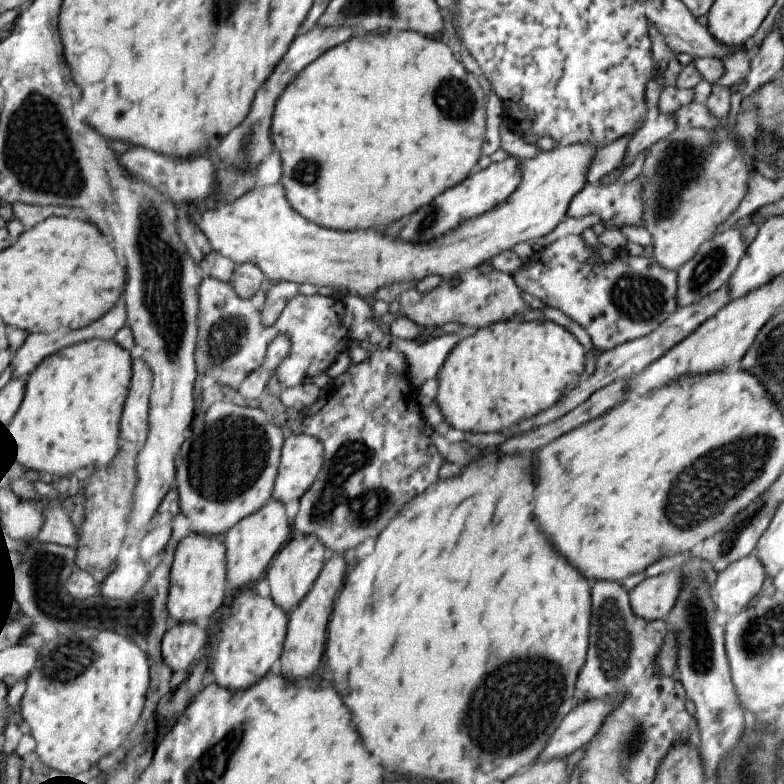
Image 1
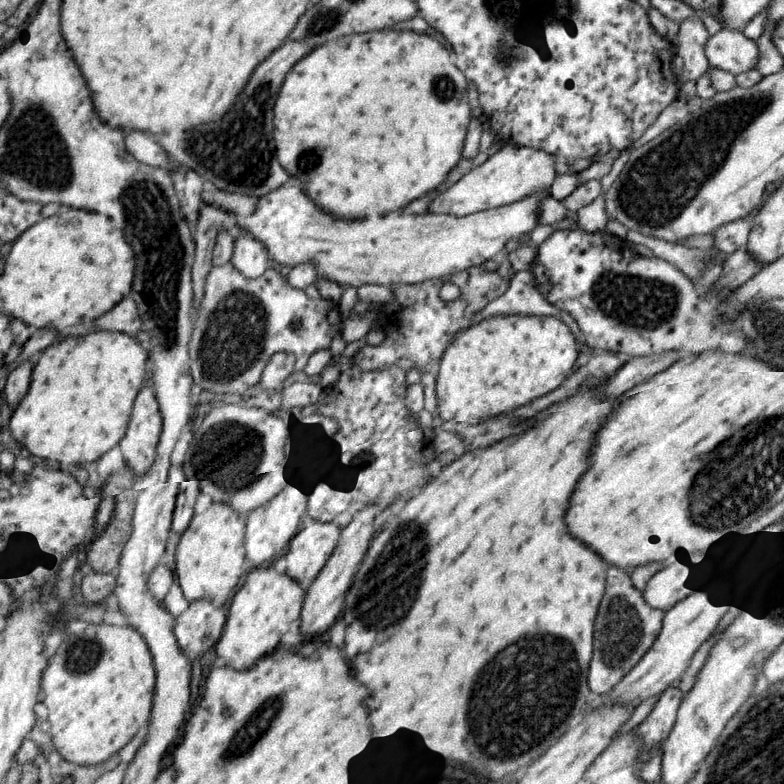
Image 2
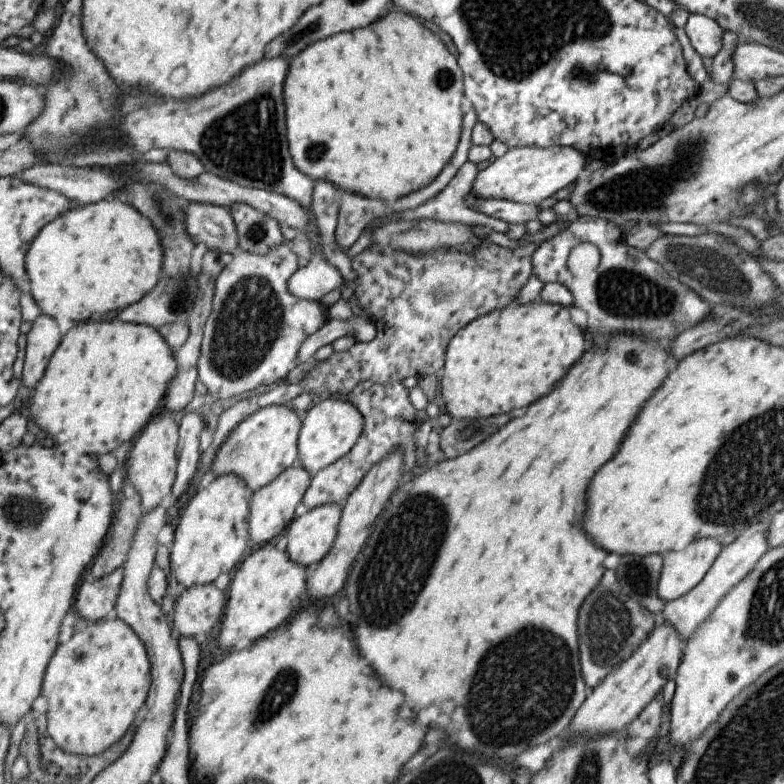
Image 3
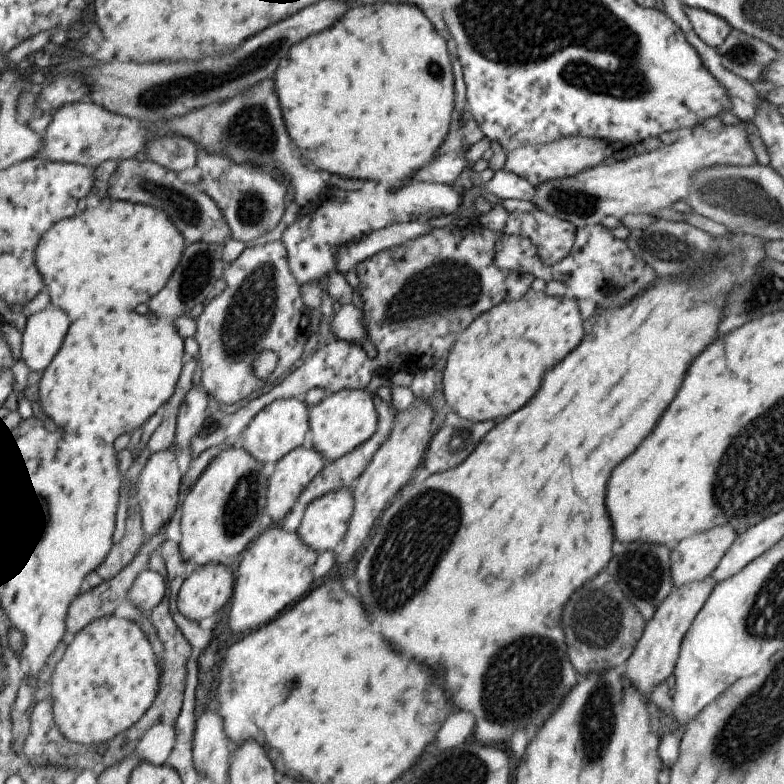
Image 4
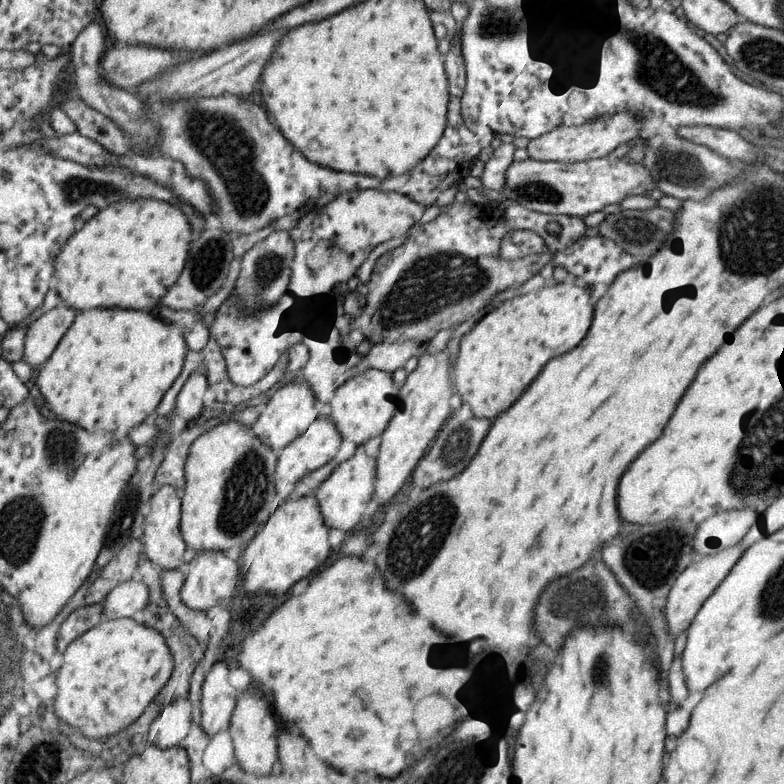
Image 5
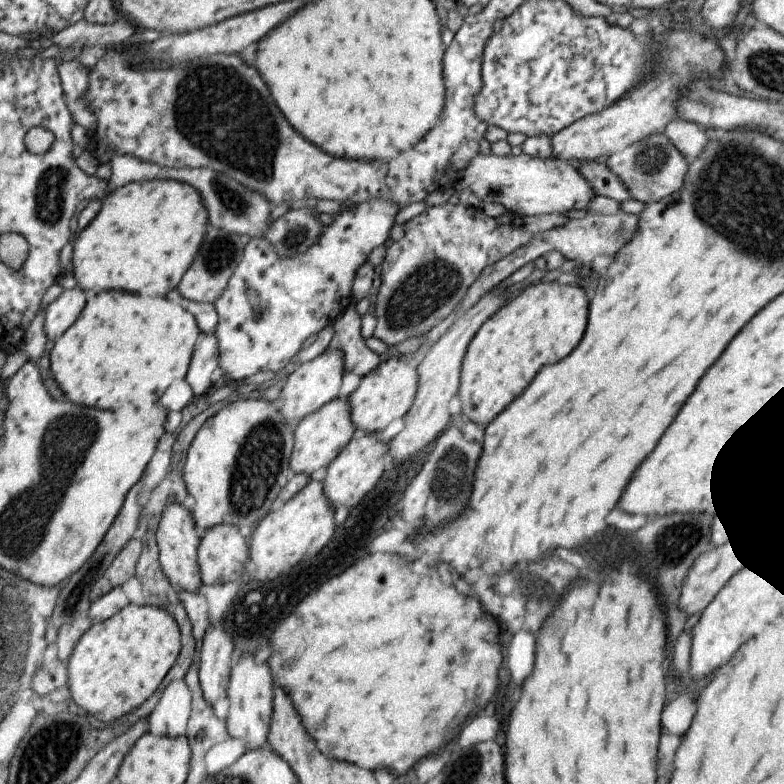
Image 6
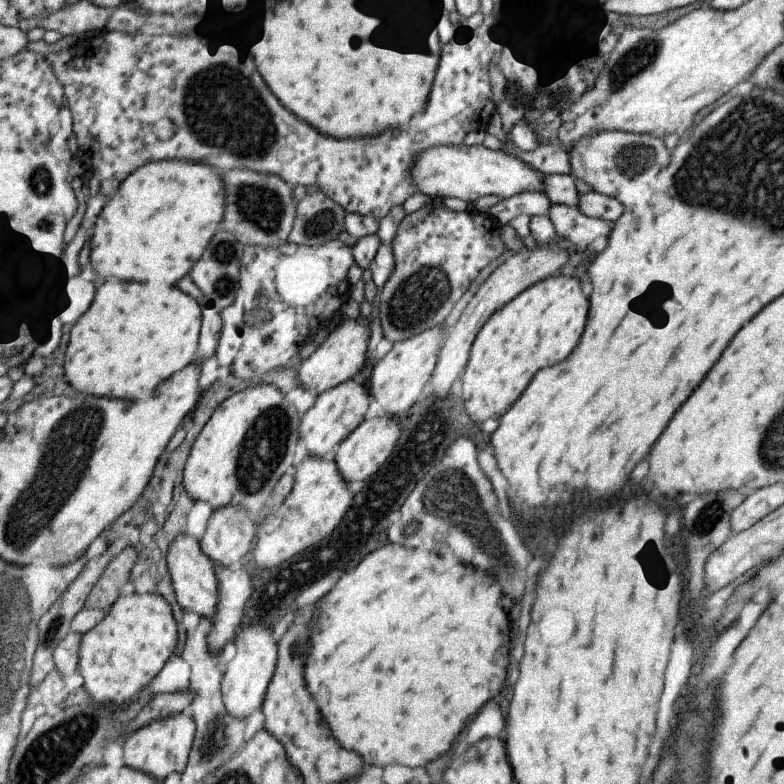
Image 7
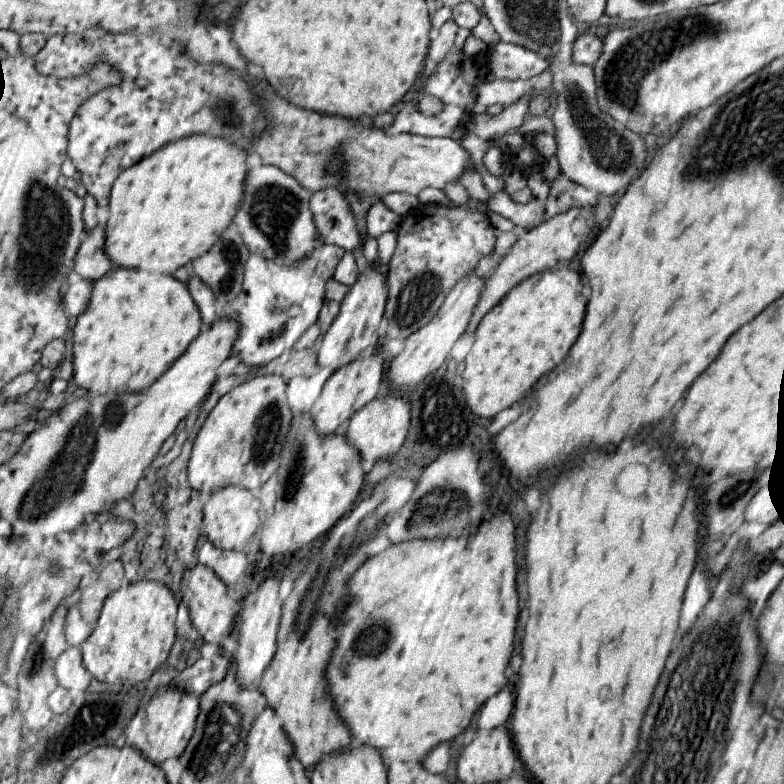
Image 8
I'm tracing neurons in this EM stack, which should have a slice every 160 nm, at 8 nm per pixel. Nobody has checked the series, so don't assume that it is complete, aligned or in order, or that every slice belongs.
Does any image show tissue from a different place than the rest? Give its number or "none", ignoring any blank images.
none

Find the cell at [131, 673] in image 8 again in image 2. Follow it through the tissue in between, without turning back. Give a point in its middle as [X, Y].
[99, 689]

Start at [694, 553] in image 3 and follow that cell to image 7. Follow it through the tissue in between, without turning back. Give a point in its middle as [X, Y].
[756, 505]

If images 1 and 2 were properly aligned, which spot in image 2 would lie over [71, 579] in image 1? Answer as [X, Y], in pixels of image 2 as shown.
[77, 578]

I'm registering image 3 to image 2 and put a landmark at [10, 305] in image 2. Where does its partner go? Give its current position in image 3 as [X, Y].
[16, 304]

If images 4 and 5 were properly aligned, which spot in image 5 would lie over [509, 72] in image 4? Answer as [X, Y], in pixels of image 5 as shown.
[505, 78]

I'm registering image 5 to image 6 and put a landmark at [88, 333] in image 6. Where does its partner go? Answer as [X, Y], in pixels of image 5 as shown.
[84, 339]

